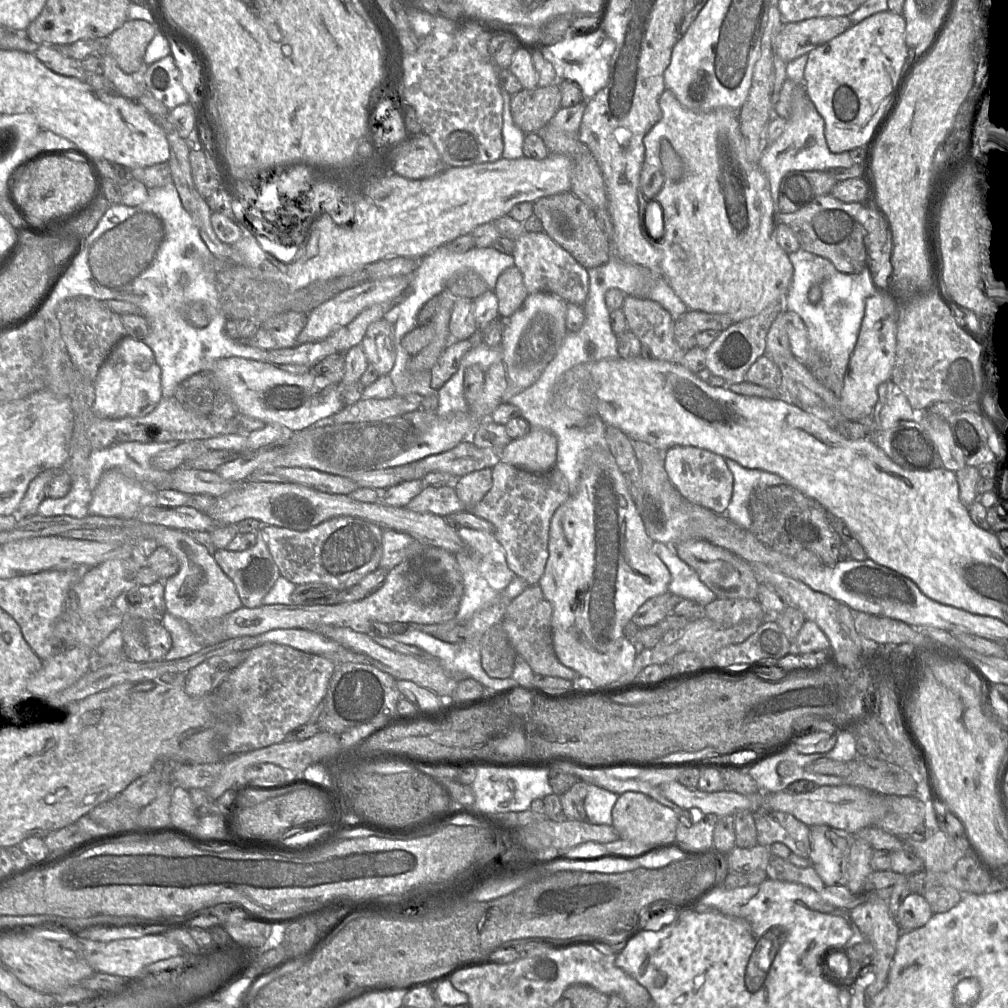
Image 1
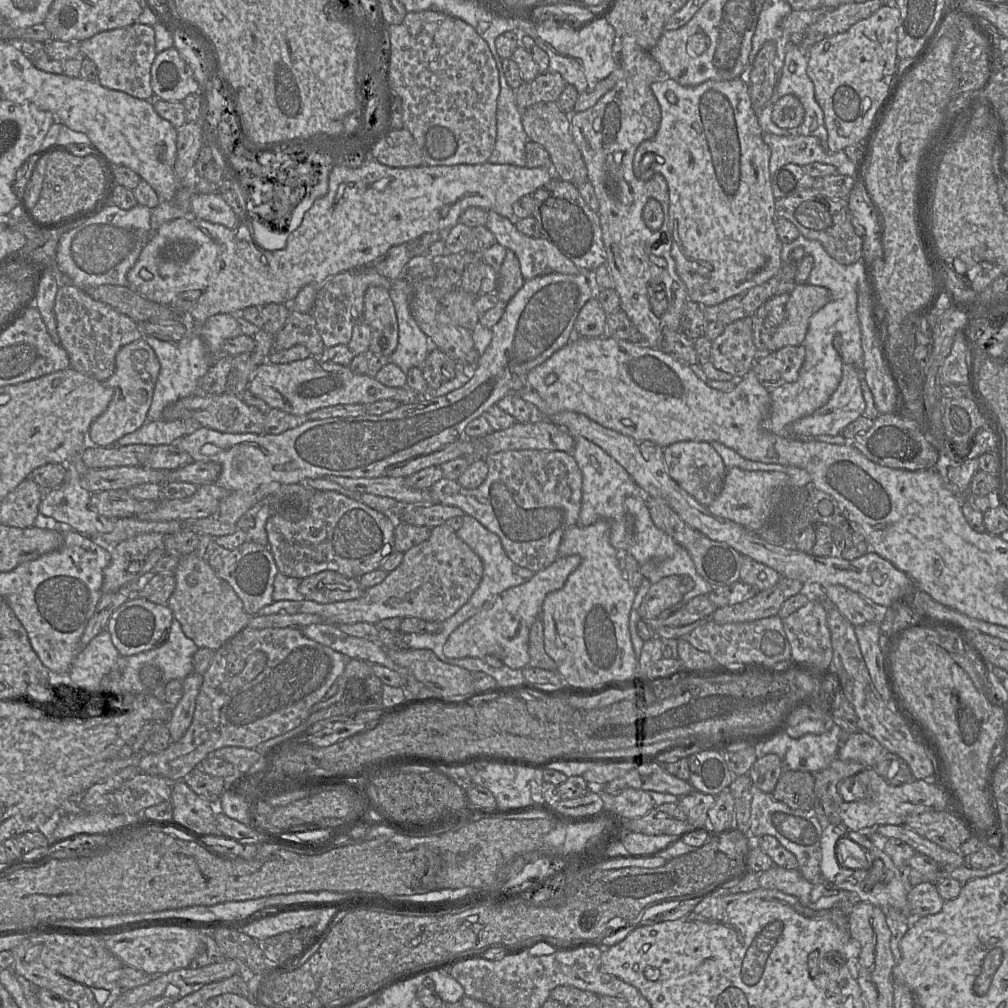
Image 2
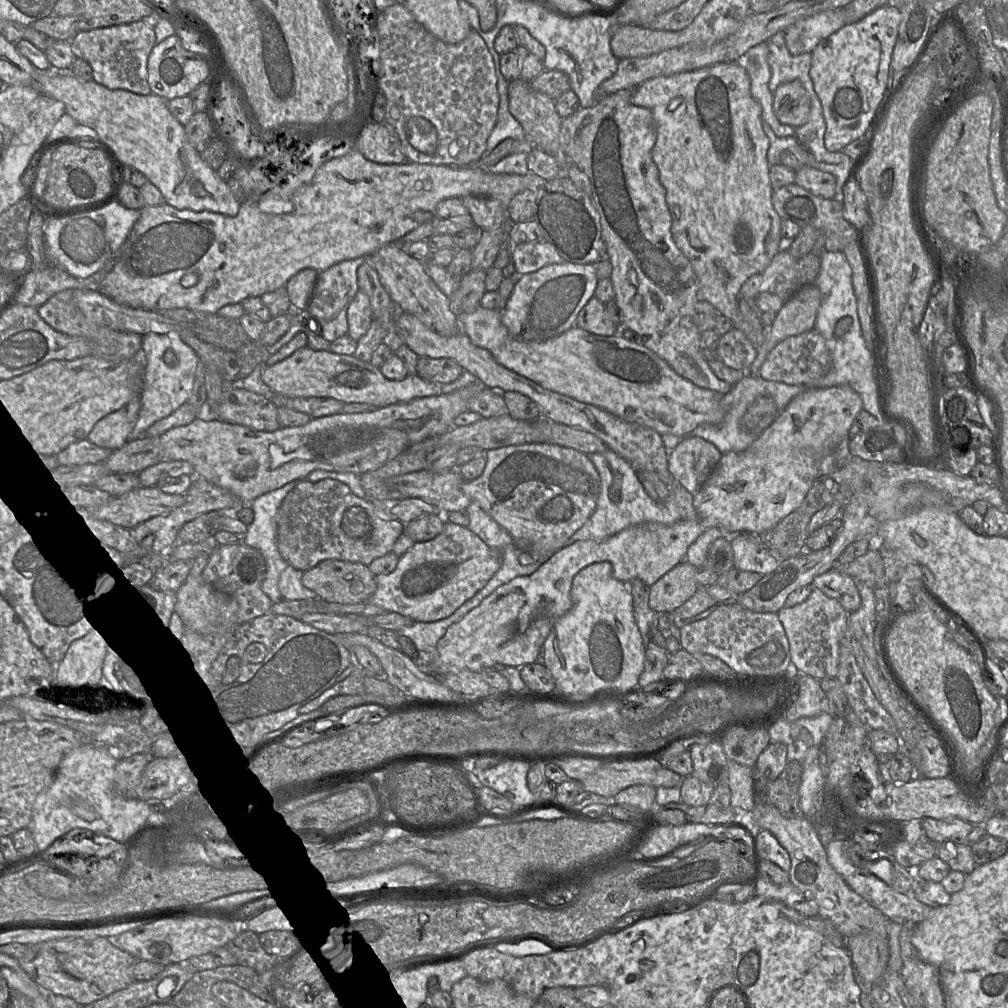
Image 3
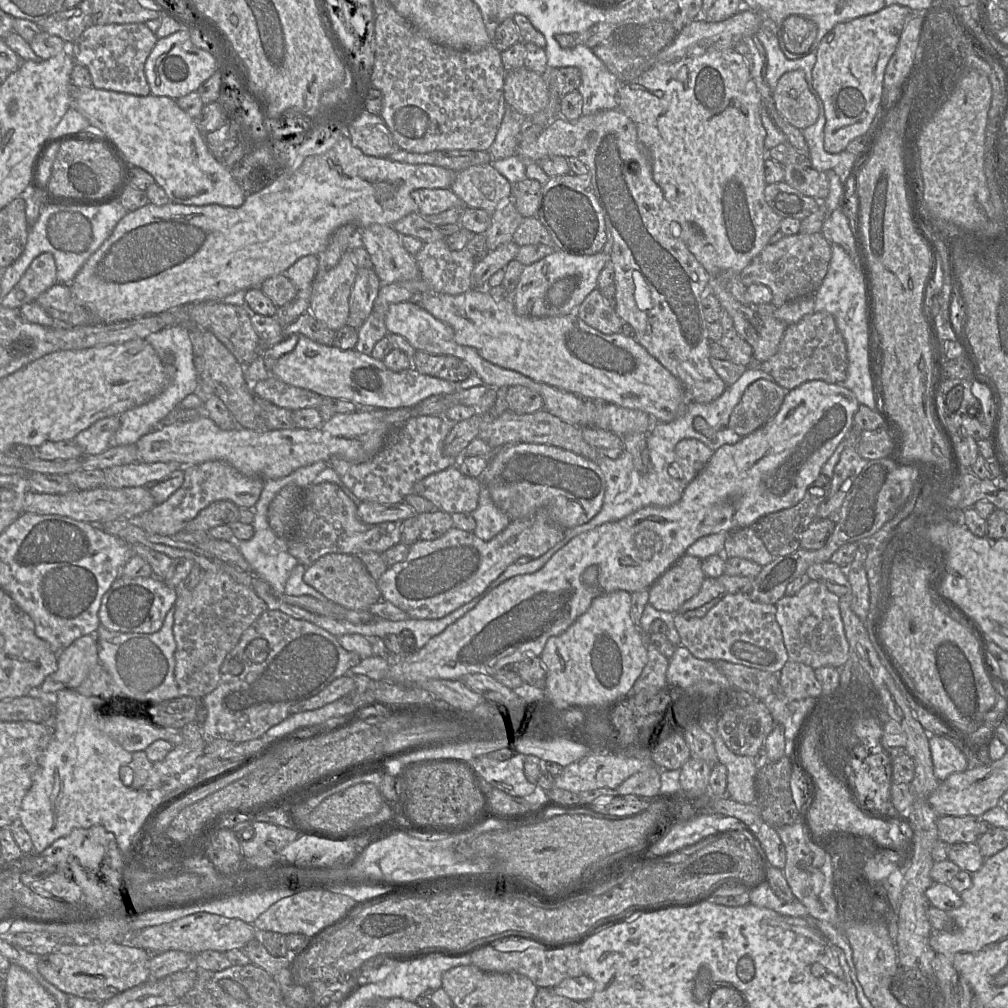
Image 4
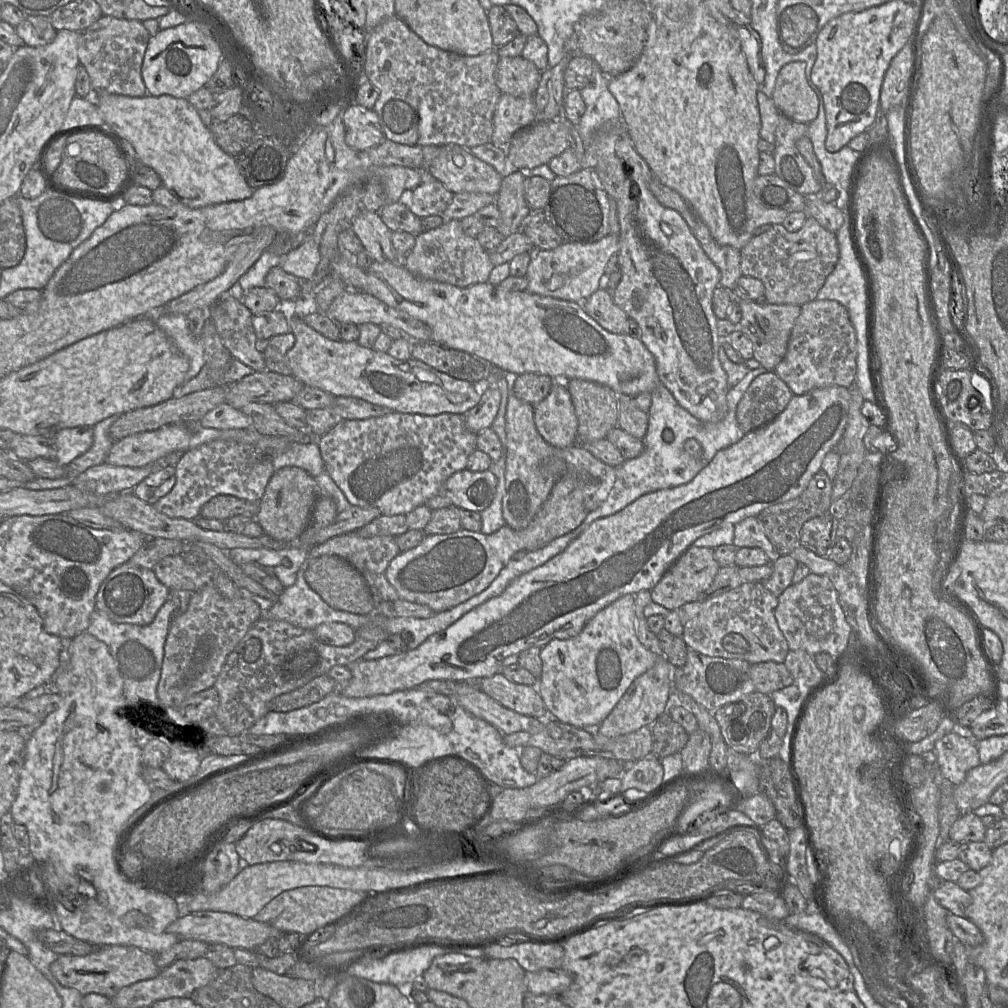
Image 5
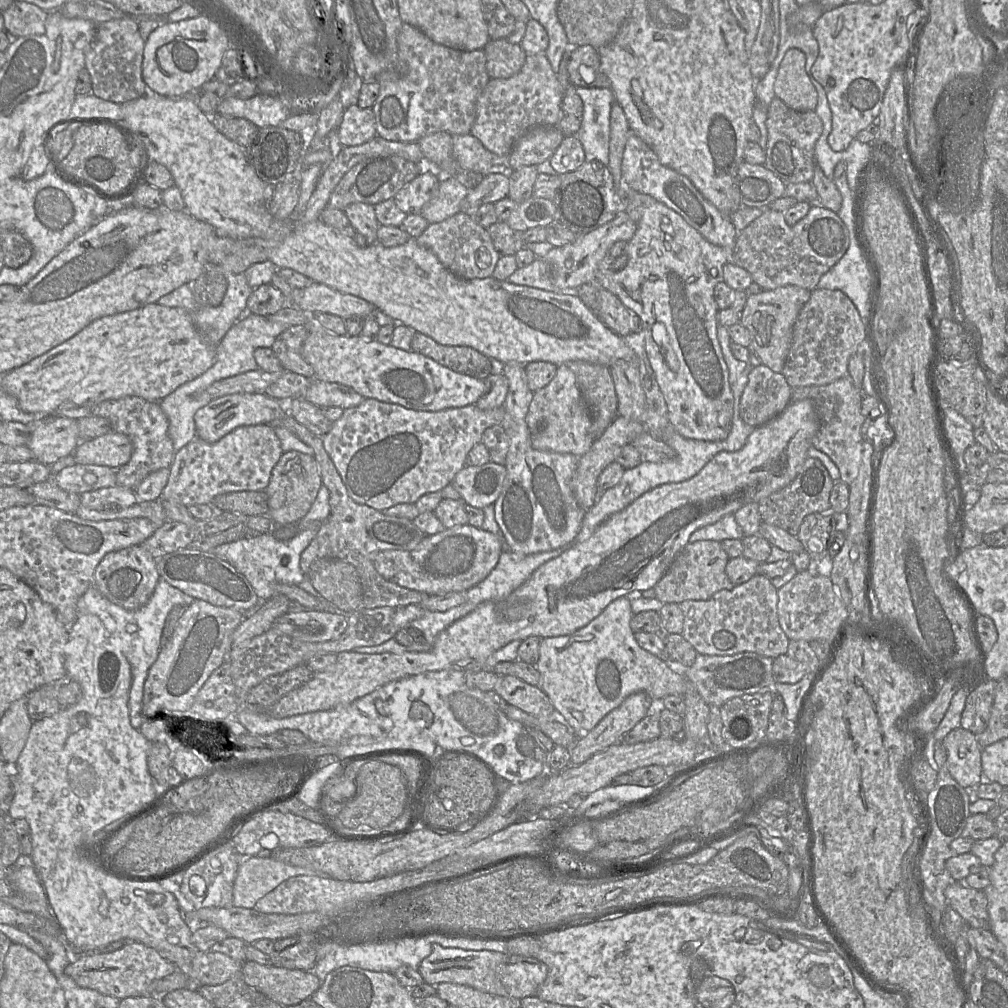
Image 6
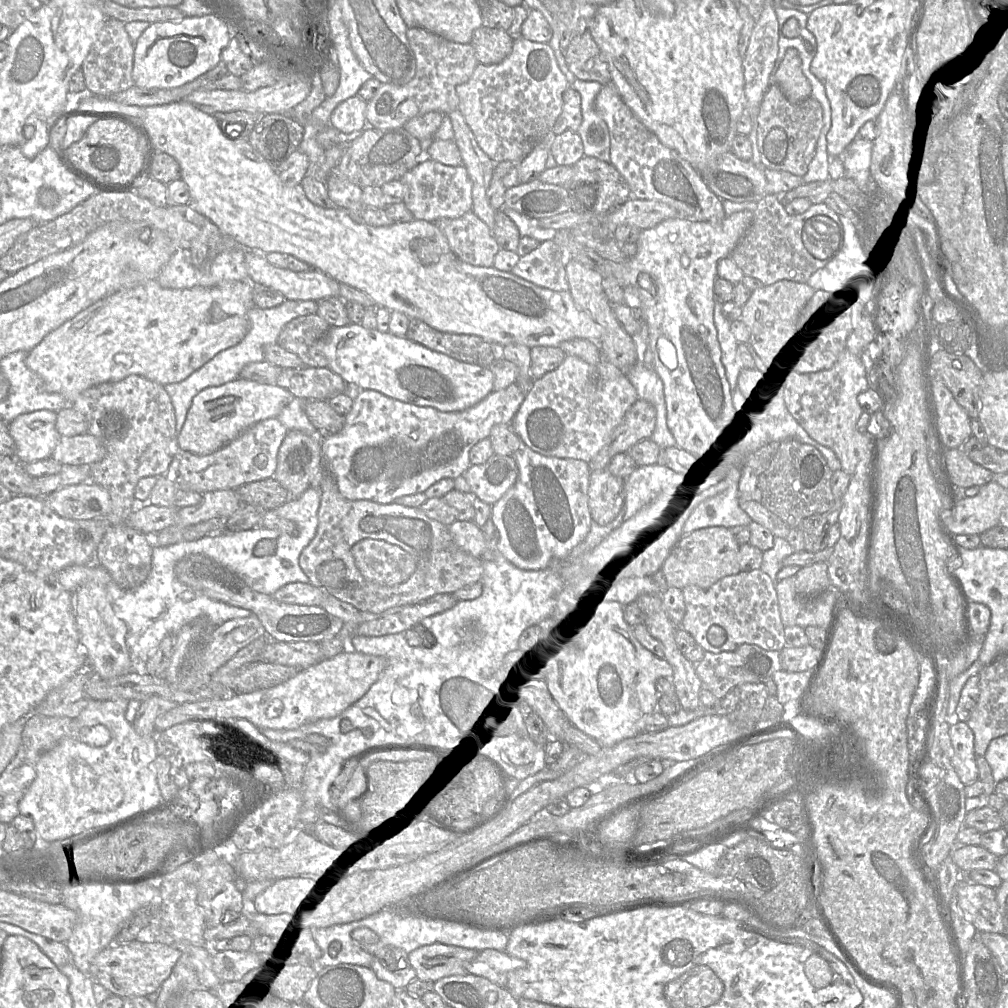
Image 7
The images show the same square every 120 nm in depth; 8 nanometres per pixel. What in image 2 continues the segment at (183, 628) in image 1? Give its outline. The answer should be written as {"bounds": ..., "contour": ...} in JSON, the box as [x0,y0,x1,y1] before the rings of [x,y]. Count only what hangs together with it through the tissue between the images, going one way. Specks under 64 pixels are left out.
{"bounds":[117,618,198,699],"contour":[[[174,618],[169,635],[163,643],[148,651],[121,656],[118,659],[117,667],[121,673],[119,695],[147,694],[162,699],[169,681],[183,680],[193,672],[193,656],[198,649],[195,642],[185,635],[179,621]]]}

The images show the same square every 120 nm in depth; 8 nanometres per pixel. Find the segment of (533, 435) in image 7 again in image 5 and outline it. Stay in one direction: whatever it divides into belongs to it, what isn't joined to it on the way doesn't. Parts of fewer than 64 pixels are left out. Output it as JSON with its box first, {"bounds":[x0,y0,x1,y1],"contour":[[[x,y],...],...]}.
{"bounds":[534,380,578,448],"contour":[[[556,380],[546,398],[534,407],[534,423],[542,438],[556,448],[578,441],[578,420],[565,380]]]}

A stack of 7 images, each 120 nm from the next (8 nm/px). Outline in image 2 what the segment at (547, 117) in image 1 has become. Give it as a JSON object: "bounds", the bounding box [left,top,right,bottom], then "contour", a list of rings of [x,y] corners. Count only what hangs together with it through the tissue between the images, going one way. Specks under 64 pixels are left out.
{"bounds":[515,72,567,112],"contour":[[[557,72],[540,73],[531,82],[523,84],[515,90],[515,99],[521,112],[539,102],[557,102],[567,86],[566,81]]]}

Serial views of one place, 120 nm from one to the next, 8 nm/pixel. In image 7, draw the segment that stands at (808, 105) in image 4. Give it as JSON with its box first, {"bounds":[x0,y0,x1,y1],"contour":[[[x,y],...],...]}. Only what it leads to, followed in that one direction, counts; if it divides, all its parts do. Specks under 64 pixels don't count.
{"bounds":[774,48,811,103],"contour":[[[795,48],[787,49],[774,82],[792,103],[801,102],[811,96],[811,84],[803,73],[802,61]]]}

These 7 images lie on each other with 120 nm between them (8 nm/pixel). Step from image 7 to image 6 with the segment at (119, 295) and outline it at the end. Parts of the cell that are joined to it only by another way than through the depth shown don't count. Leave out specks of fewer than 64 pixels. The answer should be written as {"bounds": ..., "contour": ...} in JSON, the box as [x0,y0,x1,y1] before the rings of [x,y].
{"bounds":[1,303,216,419],"contour":[[[152,303],[93,321],[72,338],[7,372],[1,388],[14,397],[19,408],[25,412],[80,419],[92,415],[92,410],[106,400],[138,396],[147,401],[160,401],[182,384],[204,373],[212,366],[215,357],[216,345],[204,341],[190,312]]]}

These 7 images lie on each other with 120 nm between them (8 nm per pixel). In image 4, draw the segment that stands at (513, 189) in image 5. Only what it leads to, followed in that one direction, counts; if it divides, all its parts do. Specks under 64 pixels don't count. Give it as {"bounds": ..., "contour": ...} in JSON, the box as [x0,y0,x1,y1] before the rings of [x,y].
{"bounds":[484,197,524,251],"contour":[[[512,197],[505,200],[492,214],[492,223],[484,233],[489,251],[512,241],[523,220],[524,217],[517,211]]]}

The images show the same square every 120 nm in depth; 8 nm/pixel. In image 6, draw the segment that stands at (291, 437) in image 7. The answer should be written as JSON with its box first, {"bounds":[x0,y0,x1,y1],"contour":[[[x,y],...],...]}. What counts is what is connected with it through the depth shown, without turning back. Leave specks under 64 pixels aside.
{"bounds":[264,451,321,526],"contour":[[[298,451],[283,452],[264,490],[268,500],[267,514],[274,526],[288,526],[300,521],[310,510],[321,484],[320,468],[314,456]]]}

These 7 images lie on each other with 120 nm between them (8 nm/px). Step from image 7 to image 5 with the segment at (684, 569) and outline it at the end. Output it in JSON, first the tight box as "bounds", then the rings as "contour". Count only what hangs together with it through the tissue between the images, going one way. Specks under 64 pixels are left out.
{"bounds":[651,545,720,611],"contour":[[[691,545],[651,590],[651,601],[670,611],[676,610],[686,603],[696,601],[709,588],[719,569],[720,565],[714,558],[714,549]]]}

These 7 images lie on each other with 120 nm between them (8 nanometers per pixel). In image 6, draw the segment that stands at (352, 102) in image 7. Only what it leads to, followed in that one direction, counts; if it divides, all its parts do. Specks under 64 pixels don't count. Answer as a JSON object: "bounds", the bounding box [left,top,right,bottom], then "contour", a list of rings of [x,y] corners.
{"bounds":[337,104,377,147],"contour":[[[358,104],[344,110],[337,129],[337,144],[344,147],[358,146],[377,135],[372,108],[361,108]]]}

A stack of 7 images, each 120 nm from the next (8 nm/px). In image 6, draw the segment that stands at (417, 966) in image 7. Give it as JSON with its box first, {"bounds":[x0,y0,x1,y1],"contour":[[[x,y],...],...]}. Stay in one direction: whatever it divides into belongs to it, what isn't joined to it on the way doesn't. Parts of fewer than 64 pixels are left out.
{"bounds":[417,945,509,996],"contour":[[[433,945],[431,954],[417,968],[425,983],[437,986],[440,983],[454,983],[470,986],[476,990],[498,996],[509,996],[499,979],[499,967],[508,959],[506,953],[487,950],[463,950]]]}

